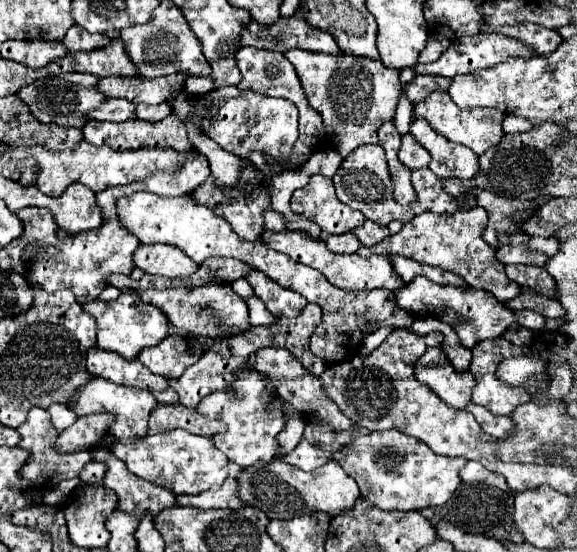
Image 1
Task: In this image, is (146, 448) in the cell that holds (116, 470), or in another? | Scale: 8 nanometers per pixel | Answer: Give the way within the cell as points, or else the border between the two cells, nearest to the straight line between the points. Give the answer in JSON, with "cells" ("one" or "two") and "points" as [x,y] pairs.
{"cells":"two","points":[[109,449],[110,452],[114,453],[114,456],[117,456],[122,462],[126,463],[128,470],[132,474],[161,487]]}

